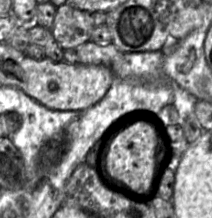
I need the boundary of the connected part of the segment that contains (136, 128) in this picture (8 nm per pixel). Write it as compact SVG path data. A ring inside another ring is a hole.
M143 121L136 122L111 142L104 159L105 169L112 178L122 181L134 191L148 192L155 183L162 147L163 138L155 125Z

